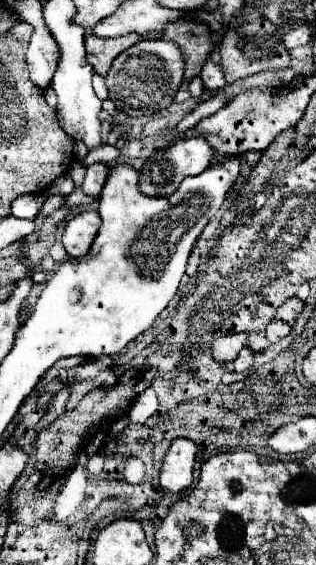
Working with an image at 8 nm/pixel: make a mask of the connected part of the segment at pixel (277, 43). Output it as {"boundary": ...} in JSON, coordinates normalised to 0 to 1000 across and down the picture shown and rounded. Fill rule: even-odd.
{"boundary":[[[804,34],[804,41],[772,41],[753,51],[722,51],[696,76],[696,97],[703,97],[696,115],[715,129],[722,147],[741,147],[747,140],[829,126],[886,126],[918,119],[924,112],[924,101],[899,83],[892,62],[880,58],[873,44],[848,41],[848,34]]]}

